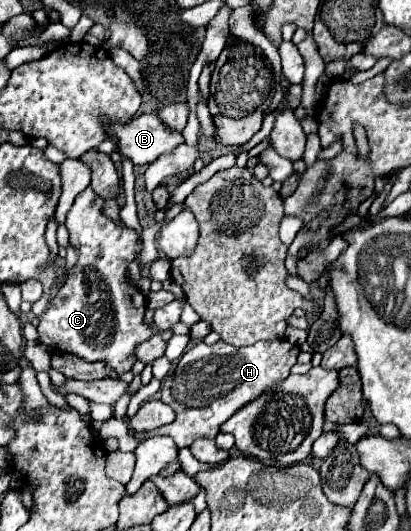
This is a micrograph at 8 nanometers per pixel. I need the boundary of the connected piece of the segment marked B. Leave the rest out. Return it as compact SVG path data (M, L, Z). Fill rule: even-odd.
M143 113L125 125L115 123L107 129L107 135L117 139L121 155L127 155L135 165L149 165L151 161L157 161L157 157L161 157L163 153L173 153L177 145L185 143L183 133L165 125L157 113Z

